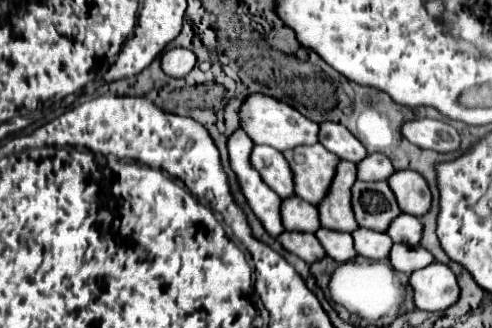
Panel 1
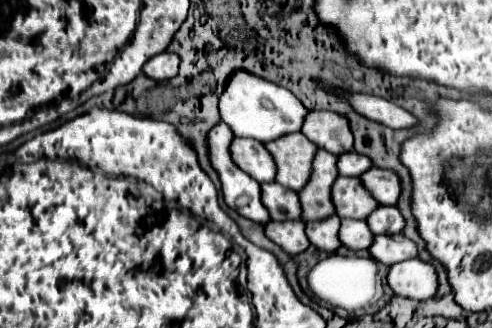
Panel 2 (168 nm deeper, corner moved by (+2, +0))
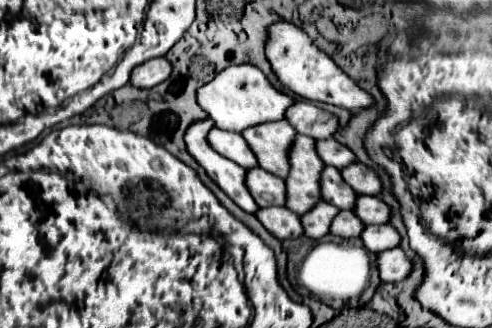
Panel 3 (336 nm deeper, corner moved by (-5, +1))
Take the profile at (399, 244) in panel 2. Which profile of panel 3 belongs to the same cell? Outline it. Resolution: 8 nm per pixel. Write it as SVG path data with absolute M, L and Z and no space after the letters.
M365 224L363 236L359 236L369 252L381 252L399 246L399 234L389 224Z

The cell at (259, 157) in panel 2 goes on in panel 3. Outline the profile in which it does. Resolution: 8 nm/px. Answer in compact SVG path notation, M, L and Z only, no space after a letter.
M211 128L211 132L207 134L207 142L211 144L211 148L215 148L215 152L219 152L221 156L233 160L243 168L257 166L255 154L249 150L247 142L235 132L223 132L219 128Z

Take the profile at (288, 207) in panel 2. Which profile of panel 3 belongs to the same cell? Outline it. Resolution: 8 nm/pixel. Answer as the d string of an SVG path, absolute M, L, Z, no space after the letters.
M249 168L247 170L247 190L251 192L253 200L265 206L285 206L285 182L283 178L271 176L263 172L263 168Z

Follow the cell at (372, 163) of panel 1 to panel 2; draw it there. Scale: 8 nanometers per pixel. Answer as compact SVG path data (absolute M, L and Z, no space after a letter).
M352 151L352 153L344 153L344 155L338 157L338 171L340 171L340 175L360 177L368 169L372 169L372 159L366 157L366 155L360 155L360 153Z

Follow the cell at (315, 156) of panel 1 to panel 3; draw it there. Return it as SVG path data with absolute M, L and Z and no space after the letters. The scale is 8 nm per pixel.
M277 120L271 124L257 124L255 128L245 128L241 132L243 140L247 140L247 146L255 150L259 168L279 178L285 178L289 172L287 152L295 134L297 134L295 128L285 120Z

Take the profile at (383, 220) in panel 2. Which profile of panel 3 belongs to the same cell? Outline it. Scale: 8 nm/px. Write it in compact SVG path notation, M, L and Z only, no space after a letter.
M357 196L355 208L353 208L355 216L359 216L359 220L363 220L363 224L385 224L389 220L389 206L379 200L377 196Z

